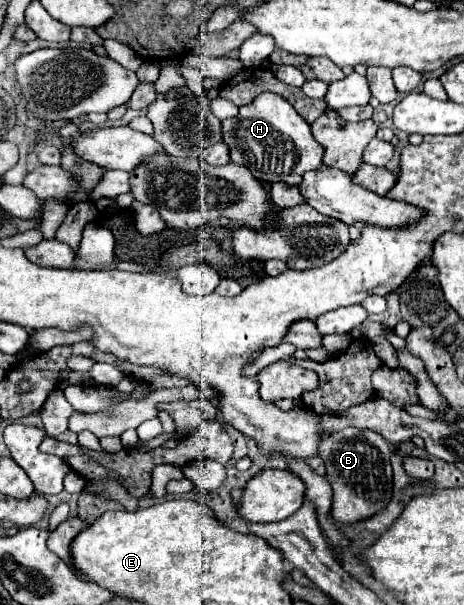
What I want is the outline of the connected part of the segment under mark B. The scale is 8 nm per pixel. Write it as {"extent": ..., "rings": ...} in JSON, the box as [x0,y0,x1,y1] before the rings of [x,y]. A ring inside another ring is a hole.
{"extent":[318,428,392,524],"rings":[[[346,428],[322,440],[318,456],[326,462],[326,478],[332,484],[332,518],[340,524],[358,524],[380,510],[392,500],[392,446],[374,430]]]}

